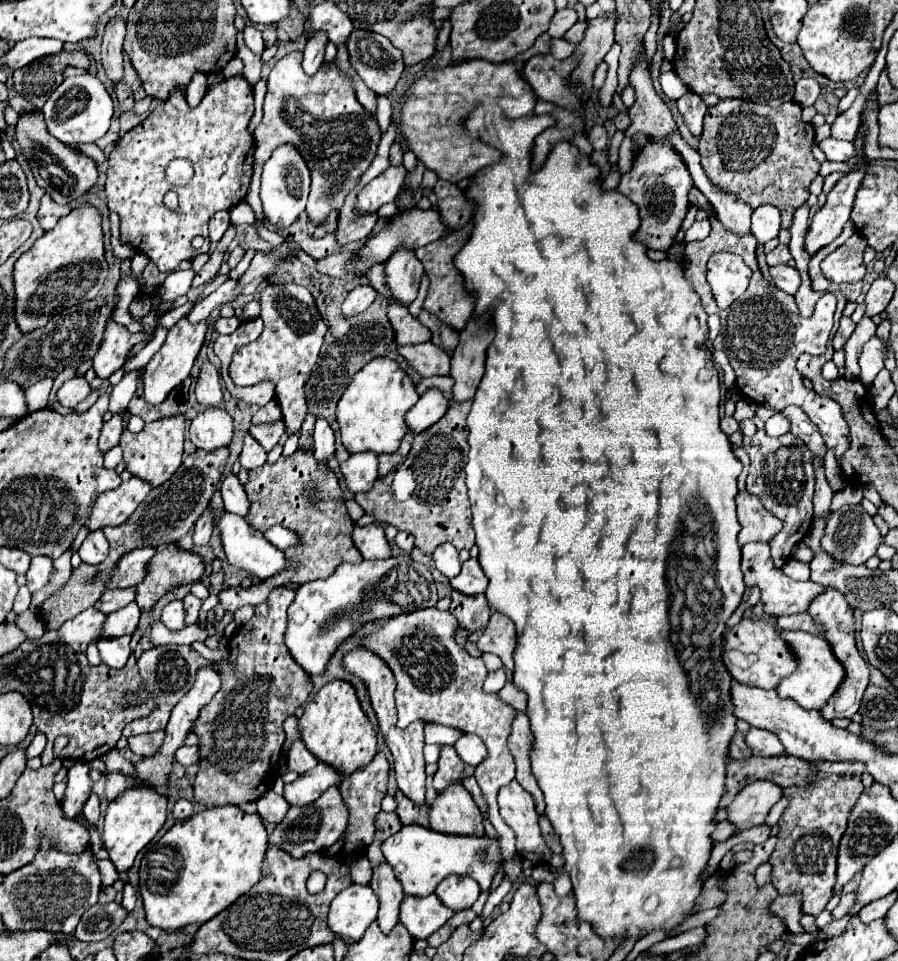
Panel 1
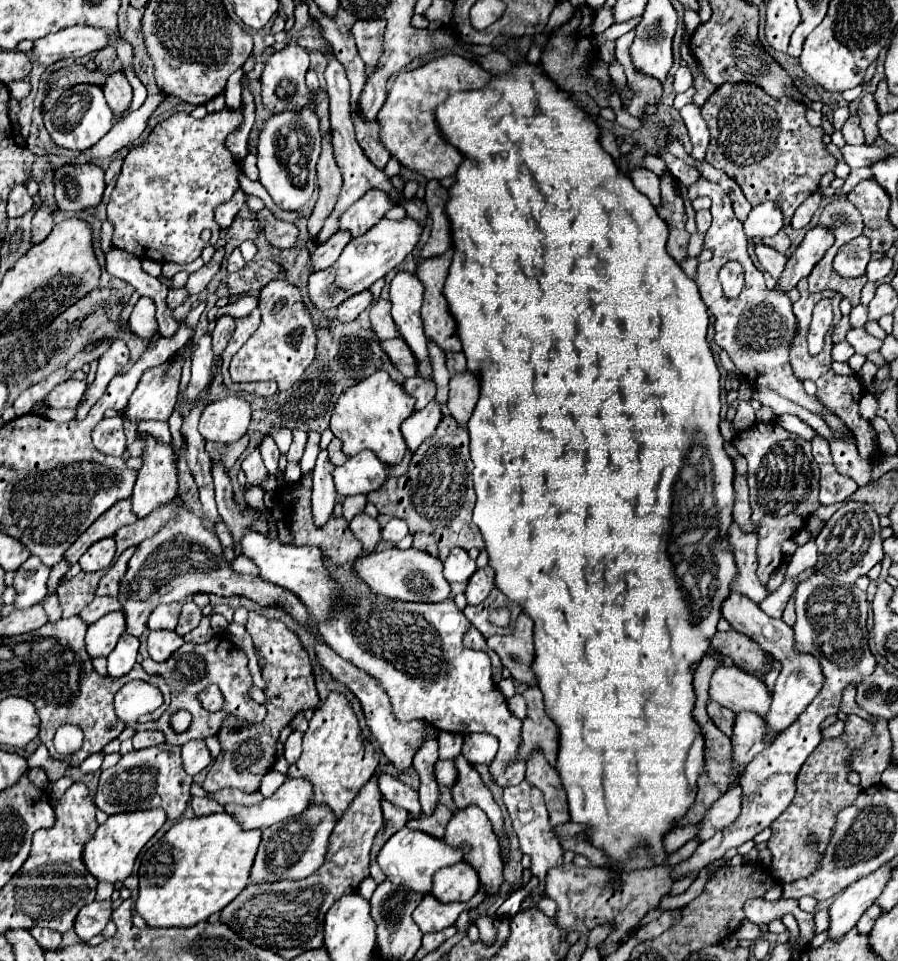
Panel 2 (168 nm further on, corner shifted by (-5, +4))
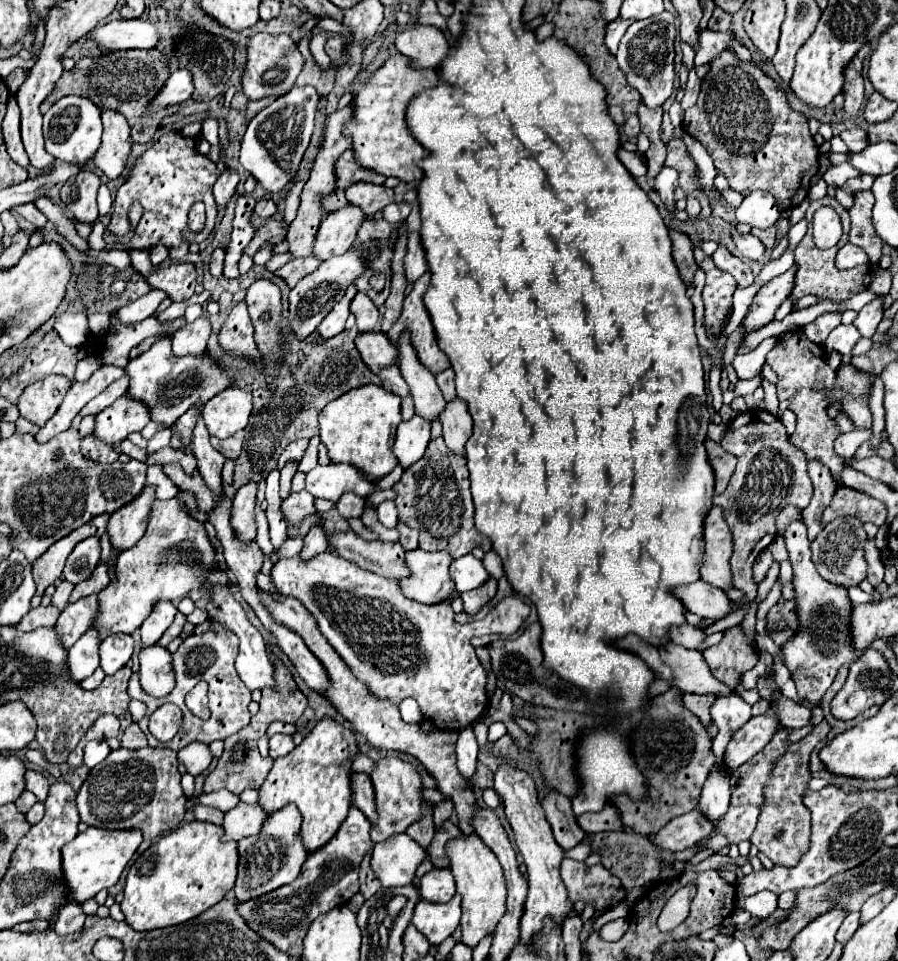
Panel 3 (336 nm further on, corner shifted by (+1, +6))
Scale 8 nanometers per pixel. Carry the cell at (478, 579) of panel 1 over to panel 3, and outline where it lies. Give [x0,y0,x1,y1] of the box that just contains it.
[461,577,497,615]

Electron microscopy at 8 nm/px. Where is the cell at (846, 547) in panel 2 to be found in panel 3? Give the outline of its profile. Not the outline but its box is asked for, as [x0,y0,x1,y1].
[811,517,867,585]

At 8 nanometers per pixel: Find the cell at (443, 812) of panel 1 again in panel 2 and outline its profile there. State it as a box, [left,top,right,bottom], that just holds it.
[445,807,503,901]

